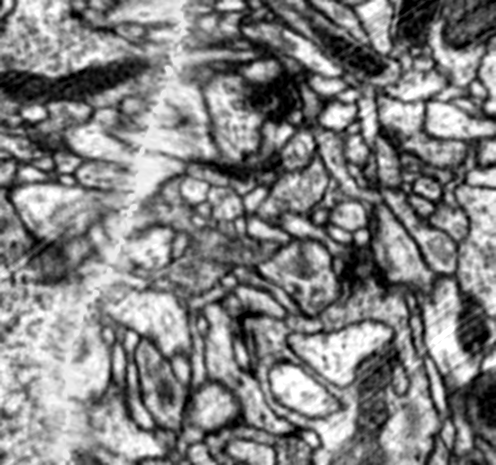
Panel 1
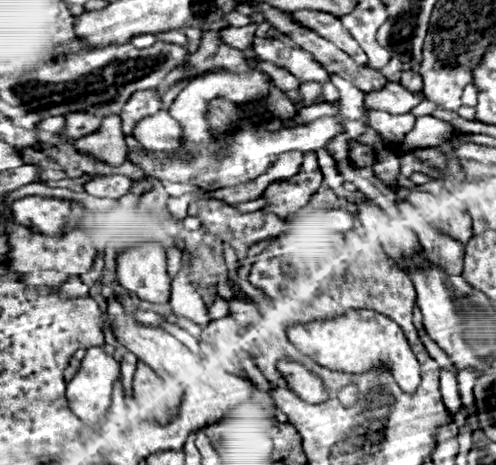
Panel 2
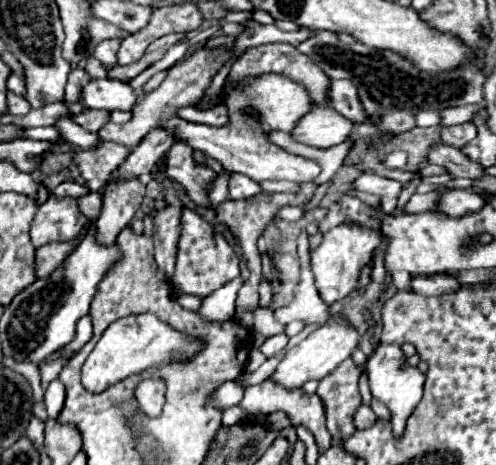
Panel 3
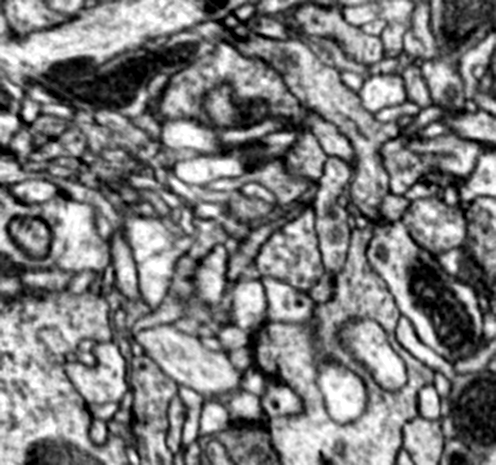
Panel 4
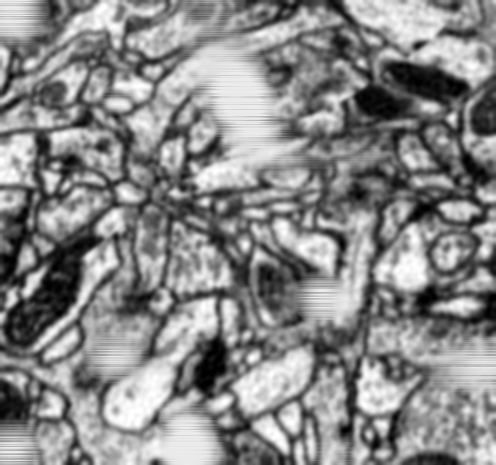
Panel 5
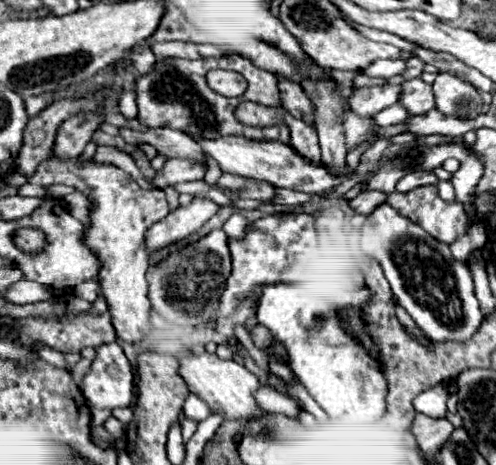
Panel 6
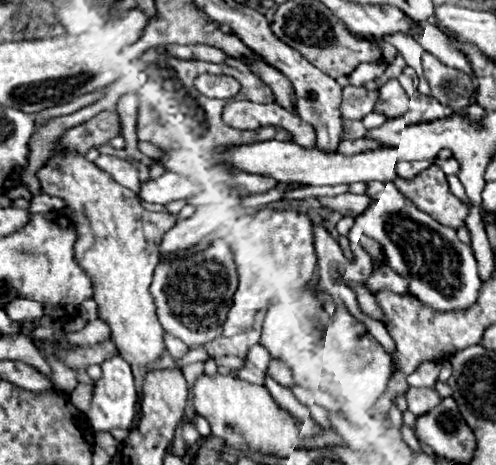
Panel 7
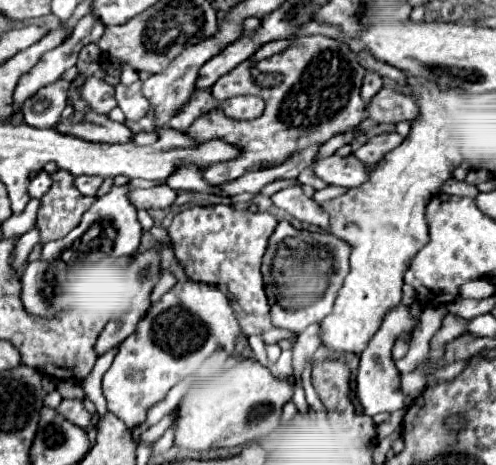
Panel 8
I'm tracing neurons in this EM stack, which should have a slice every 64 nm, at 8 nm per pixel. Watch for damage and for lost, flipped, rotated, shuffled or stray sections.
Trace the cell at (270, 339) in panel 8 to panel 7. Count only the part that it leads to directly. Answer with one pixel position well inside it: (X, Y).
(198, 355)

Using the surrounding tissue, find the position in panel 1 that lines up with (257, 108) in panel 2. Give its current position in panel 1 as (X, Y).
(267, 96)

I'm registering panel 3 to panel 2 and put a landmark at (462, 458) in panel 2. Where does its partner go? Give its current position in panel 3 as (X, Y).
(40, 462)

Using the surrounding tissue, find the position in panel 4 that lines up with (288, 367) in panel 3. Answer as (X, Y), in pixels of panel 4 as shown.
(204, 366)

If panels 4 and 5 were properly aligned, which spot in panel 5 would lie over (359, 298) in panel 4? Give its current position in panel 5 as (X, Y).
(124, 310)

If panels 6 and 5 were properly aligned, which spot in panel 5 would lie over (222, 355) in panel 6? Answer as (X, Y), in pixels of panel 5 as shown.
(256, 363)

